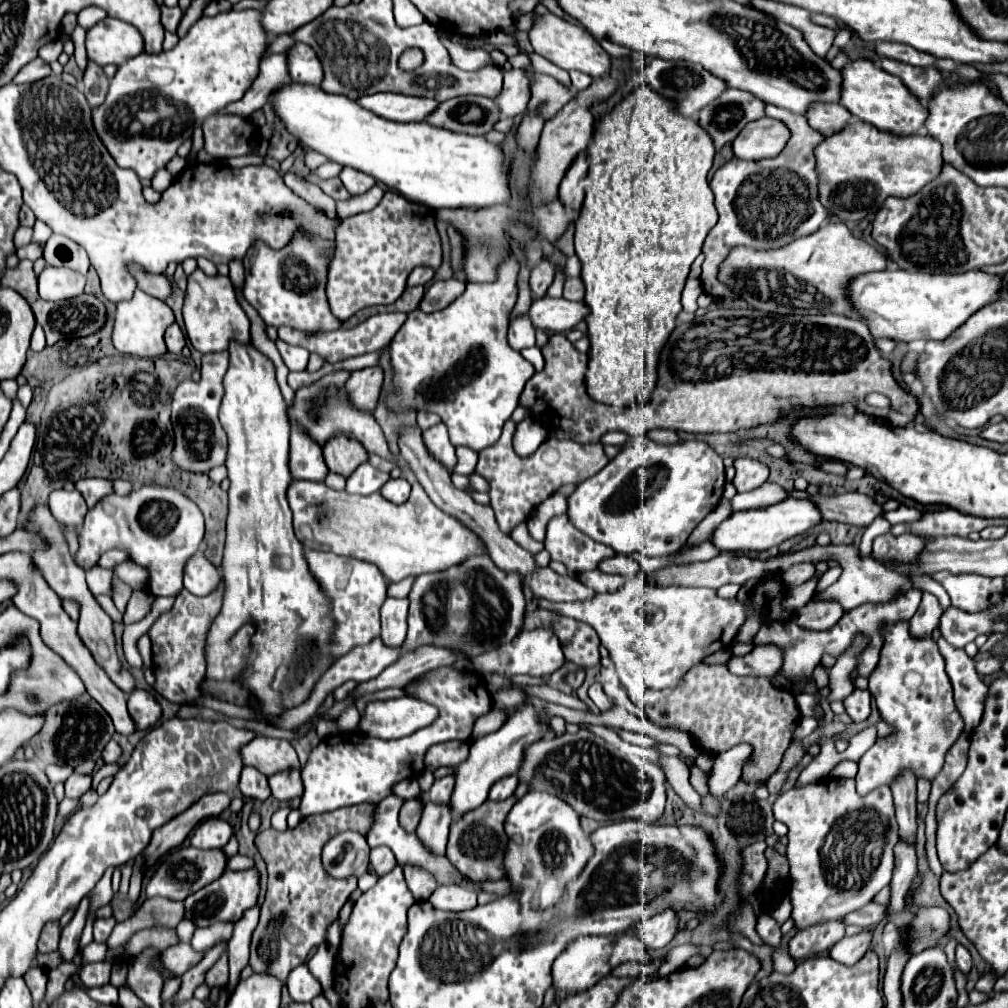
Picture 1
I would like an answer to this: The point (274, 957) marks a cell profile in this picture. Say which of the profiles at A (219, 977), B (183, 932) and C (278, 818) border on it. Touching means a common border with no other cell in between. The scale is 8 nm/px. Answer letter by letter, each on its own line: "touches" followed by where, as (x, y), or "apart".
A: apart
B: apart
C: touches (279, 829)

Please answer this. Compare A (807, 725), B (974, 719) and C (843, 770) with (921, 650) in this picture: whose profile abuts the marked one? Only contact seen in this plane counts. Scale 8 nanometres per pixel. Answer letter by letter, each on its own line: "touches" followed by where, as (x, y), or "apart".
A: apart
B: touches (951, 686)
C: touches (857, 770)

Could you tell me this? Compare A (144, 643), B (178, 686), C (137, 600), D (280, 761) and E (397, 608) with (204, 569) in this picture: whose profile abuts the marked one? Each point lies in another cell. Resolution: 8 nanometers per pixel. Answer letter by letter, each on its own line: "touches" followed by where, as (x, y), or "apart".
A: apart
B: touches (202, 595)
C: apart
D: apart
E: apart

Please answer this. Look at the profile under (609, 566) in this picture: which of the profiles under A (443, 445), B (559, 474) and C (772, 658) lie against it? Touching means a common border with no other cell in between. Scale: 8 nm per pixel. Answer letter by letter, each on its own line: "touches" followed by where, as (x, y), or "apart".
A: apart
B: apart
C: apart

